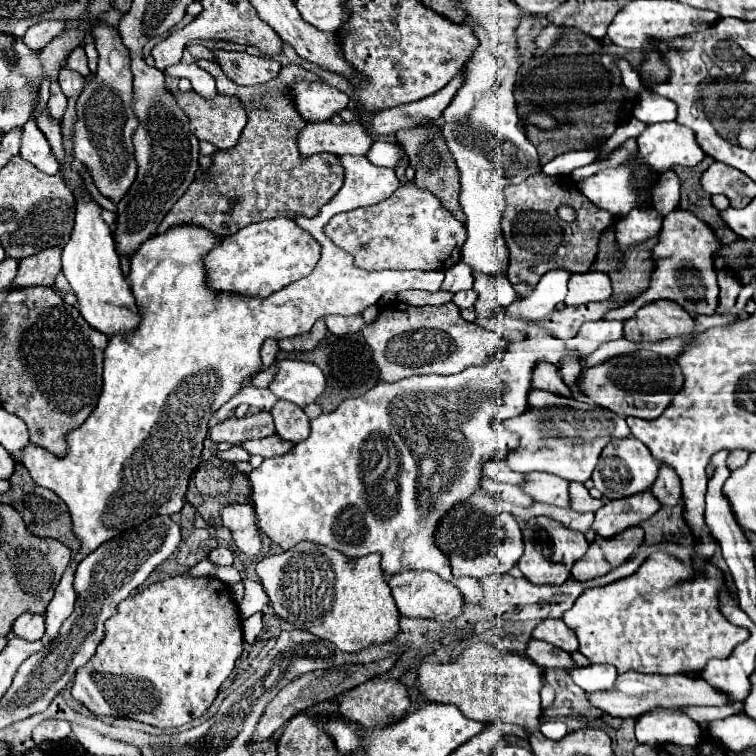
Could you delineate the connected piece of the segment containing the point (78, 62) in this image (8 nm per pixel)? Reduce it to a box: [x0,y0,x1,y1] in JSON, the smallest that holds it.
[66,45,90,77]

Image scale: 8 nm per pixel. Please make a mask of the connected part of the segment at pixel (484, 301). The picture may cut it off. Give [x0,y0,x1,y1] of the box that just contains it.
[474,269,516,317]

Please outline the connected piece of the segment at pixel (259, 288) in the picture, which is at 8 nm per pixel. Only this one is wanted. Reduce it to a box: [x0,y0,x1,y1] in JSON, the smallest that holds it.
[204,219,320,297]

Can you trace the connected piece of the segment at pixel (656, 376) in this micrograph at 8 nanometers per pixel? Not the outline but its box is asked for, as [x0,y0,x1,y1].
[578,351,684,421]

